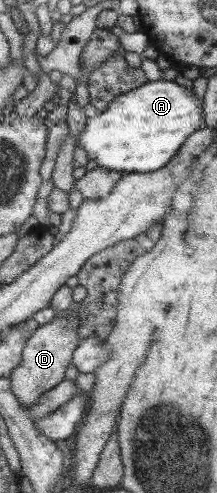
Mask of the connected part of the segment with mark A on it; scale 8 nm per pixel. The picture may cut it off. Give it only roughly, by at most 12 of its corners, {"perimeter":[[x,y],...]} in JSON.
{"perimeter":[[148,81],[87,118],[98,167],[154,172],[201,129],[197,95]]}

